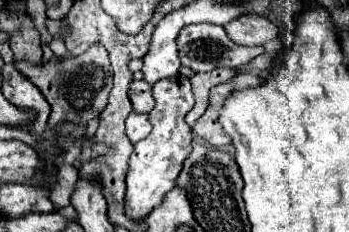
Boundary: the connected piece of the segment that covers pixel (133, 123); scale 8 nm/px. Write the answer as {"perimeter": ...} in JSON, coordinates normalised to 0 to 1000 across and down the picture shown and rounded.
{"perimeter":[[[372,483],[372,500],[361,509],[361,586],[372,595],[378,621],[390,621],[395,603],[418,595],[430,578],[430,560],[436,560],[436,543],[430,543],[418,491]]]}

